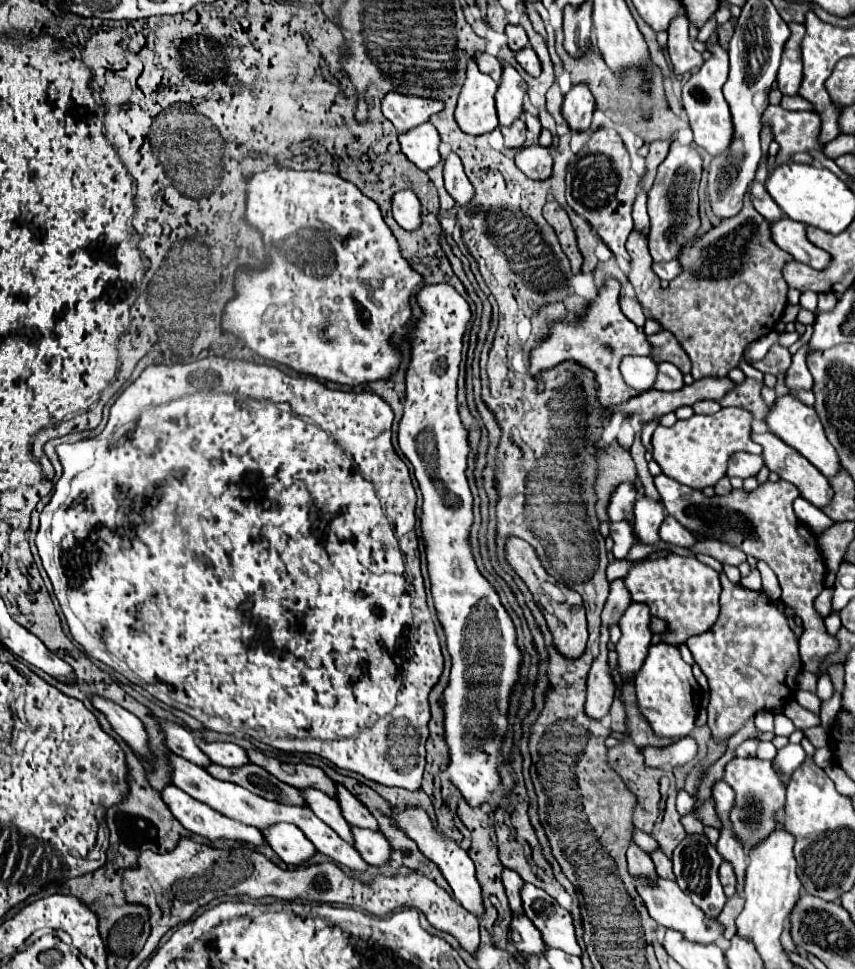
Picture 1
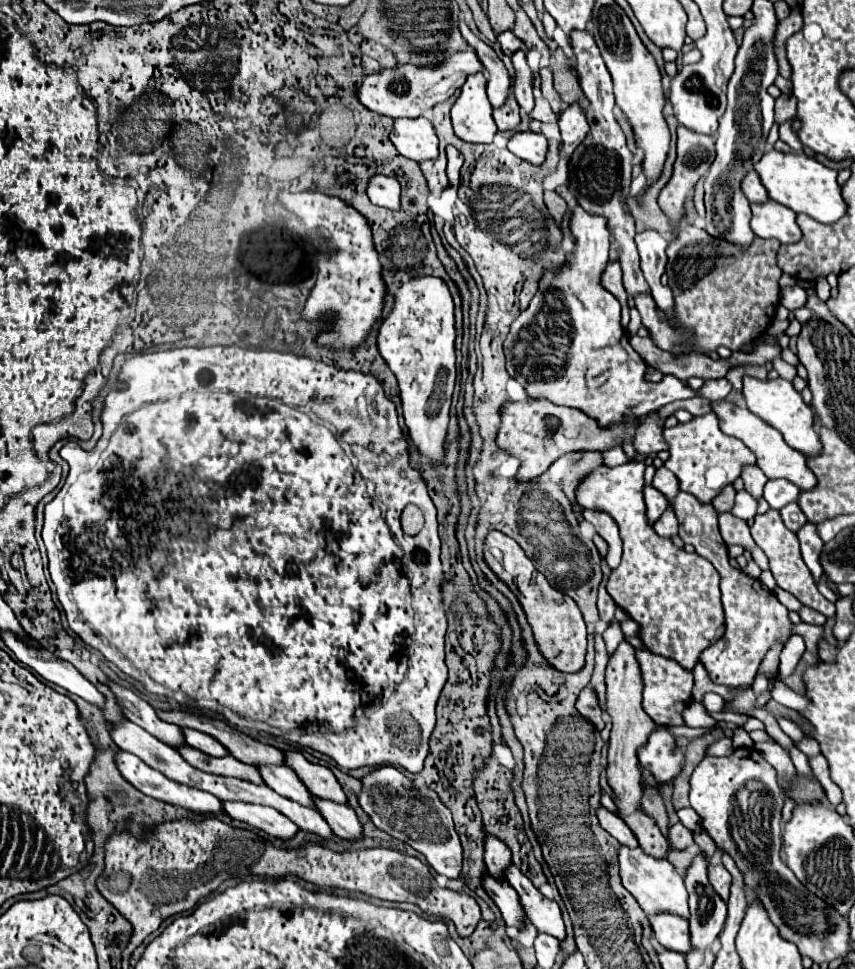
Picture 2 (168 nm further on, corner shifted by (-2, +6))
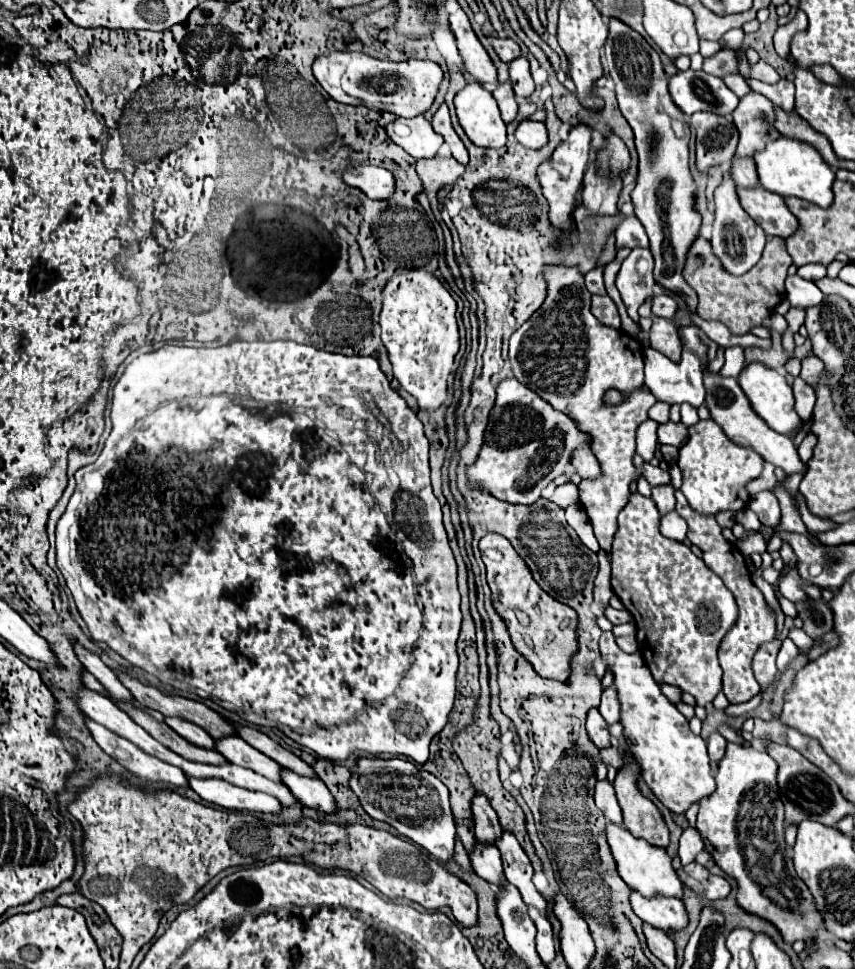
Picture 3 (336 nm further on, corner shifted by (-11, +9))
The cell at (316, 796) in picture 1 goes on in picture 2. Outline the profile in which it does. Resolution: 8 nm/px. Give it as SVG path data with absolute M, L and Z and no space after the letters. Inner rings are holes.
M258 766L258 772L260 772L264 784L270 786L280 796L290 798L290 800L300 802L310 808L314 806L312 794L288 766Z

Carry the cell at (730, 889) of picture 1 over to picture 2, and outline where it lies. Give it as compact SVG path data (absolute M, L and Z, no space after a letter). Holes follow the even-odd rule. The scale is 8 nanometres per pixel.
M710 864L708 880L710 880L712 888L716 890L716 894L726 902L728 894L730 894L730 884L732 884L732 876L728 874L728 870L722 864Z

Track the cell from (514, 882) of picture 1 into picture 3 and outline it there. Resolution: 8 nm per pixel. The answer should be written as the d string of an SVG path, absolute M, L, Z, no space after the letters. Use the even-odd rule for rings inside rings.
M475 795L473 799L473 819L477 841L483 841L485 845L495 845L495 841L501 839L503 829L497 821L497 813L483 795Z

